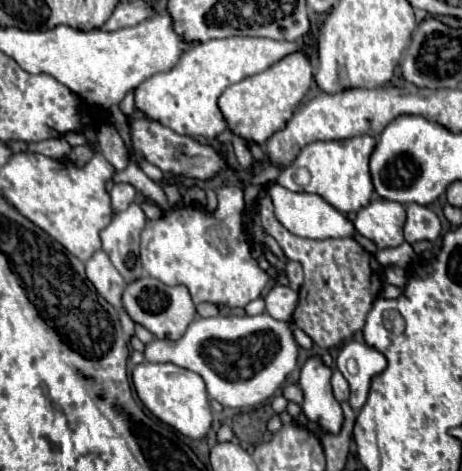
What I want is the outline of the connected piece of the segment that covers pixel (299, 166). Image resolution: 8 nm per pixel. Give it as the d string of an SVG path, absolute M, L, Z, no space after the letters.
M370 135L344 139L344 141L316 141L306 145L292 165L284 167L278 183L290 191L306 191L320 195L326 203L334 205L340 213L358 211L368 205L374 185L370 179L368 159L376 145L376 139Z

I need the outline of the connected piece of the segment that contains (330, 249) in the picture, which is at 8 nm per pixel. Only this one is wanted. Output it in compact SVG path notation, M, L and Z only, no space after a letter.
M268 195L260 201L260 223L272 235L290 261L300 261L304 267L304 285L300 287L298 307L292 321L312 337L318 347L334 349L364 327L366 315L372 309L374 297L382 289L382 265L374 255L366 253L354 239L304 239L292 235L272 213Z

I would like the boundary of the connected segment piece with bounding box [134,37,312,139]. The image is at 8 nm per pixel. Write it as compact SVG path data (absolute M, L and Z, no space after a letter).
M266 37L210 39L186 51L172 71L158 73L138 85L134 89L134 105L146 117L170 127L178 135L214 139L226 129L226 121L218 109L218 97L222 91L248 75L256 75L268 69L270 65L296 51L306 53L306 57L312 55L310 47L298 41L274 41Z

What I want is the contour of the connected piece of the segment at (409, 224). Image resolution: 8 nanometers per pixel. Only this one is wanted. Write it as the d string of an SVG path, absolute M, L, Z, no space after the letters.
M408 205L406 223L404 223L404 239L408 243L416 243L422 239L436 241L438 237L440 237L438 215L424 205Z

